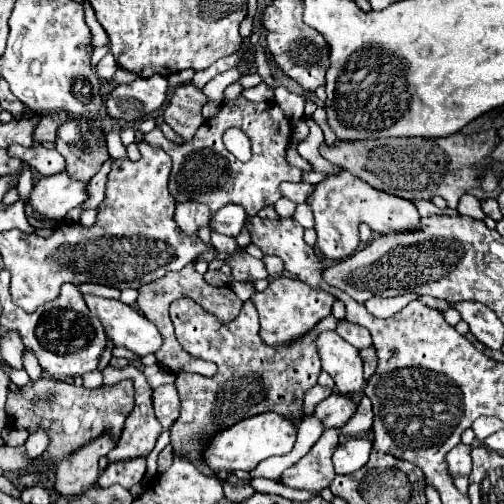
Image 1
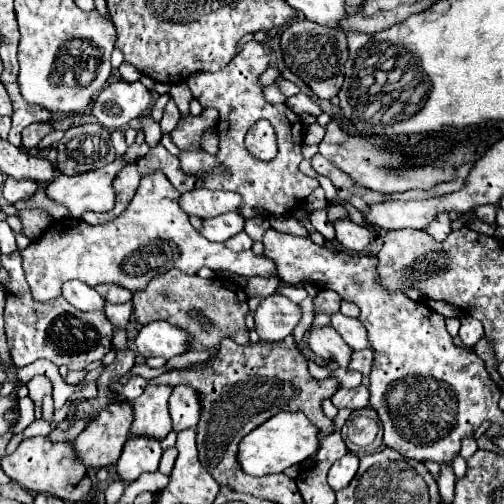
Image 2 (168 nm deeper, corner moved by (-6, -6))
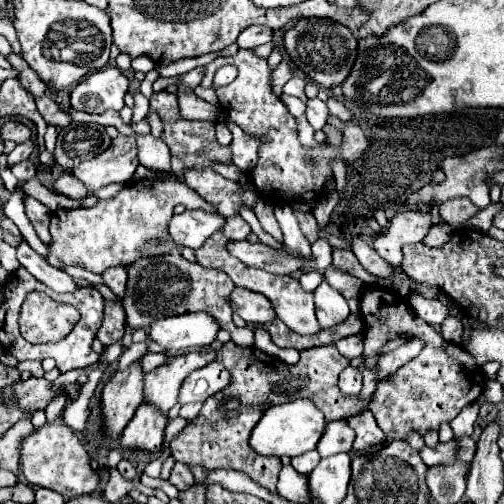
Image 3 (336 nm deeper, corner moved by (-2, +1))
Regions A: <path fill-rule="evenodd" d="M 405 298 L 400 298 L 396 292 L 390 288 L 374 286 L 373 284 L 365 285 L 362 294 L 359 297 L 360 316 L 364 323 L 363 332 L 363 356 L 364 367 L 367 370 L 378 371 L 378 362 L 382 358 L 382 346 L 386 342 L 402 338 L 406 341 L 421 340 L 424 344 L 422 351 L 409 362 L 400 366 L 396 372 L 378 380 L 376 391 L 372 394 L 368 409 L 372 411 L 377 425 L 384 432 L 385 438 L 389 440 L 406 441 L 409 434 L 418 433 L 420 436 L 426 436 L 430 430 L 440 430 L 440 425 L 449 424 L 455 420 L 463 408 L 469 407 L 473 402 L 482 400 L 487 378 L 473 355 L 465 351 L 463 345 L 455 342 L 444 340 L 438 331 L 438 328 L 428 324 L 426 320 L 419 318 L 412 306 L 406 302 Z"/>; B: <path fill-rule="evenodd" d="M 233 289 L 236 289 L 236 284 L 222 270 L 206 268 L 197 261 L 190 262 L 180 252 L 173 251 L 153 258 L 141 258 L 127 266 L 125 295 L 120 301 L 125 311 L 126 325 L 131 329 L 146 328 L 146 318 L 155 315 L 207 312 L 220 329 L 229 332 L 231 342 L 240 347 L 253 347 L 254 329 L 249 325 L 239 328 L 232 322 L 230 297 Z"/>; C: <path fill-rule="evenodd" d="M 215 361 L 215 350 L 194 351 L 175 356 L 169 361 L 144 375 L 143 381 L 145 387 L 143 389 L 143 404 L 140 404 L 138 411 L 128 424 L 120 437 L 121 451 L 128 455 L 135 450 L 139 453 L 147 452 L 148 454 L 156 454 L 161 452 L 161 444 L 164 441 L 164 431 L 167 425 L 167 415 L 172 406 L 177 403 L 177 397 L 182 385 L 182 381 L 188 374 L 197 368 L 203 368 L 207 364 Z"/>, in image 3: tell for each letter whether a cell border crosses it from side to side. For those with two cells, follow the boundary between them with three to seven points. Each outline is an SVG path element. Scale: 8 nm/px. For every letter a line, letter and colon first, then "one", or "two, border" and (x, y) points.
A: one
B: one
C: two, border (143, 403), (149, 402), (159, 411), (167, 414)

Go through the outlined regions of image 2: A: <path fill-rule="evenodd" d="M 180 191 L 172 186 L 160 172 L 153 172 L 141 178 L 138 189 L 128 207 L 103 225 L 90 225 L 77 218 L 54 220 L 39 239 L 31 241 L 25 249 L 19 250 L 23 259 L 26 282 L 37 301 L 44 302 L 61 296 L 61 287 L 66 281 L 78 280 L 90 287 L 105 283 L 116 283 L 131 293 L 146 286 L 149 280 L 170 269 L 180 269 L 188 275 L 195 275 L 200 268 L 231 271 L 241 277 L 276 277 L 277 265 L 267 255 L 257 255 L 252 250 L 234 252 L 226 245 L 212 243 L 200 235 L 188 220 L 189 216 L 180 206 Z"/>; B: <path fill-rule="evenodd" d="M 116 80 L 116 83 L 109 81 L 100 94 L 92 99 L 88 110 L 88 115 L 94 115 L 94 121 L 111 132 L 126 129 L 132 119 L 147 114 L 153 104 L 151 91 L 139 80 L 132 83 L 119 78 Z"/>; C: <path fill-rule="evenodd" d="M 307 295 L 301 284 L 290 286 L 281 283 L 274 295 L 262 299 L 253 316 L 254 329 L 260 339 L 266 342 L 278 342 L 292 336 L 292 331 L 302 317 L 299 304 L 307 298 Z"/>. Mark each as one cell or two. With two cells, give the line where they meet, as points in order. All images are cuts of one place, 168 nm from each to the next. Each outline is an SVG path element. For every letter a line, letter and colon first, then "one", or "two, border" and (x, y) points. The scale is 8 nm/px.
A: one
B: one
C: two, border (275, 293), (284, 294), (298, 305)

